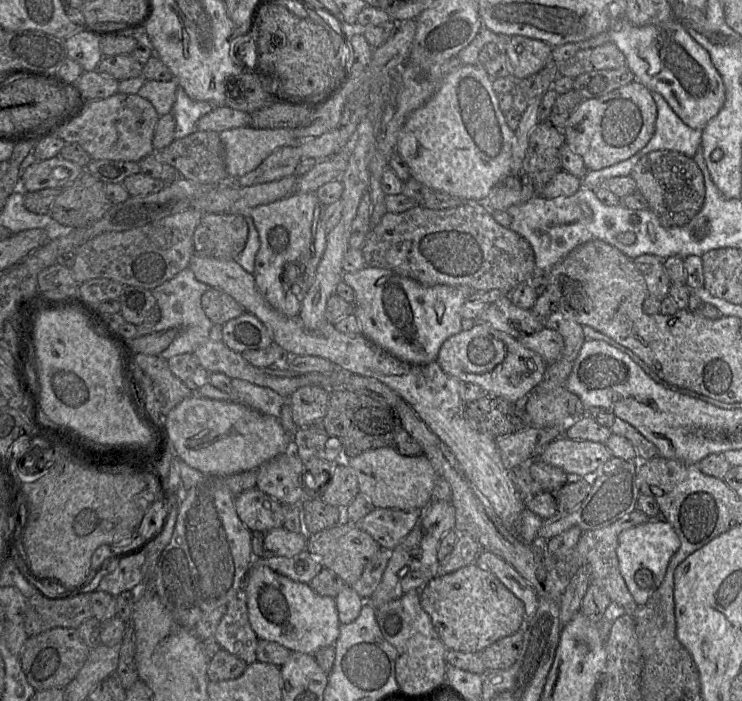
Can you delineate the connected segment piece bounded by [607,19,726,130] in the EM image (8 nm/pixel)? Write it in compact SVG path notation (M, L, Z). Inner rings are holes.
M674 19L646 26L622 22L607 33L610 42L625 55L626 66L633 72L635 81L643 84L651 92L660 93L686 125L702 130L719 113L726 97L722 77L714 67L709 53L691 37L679 21Z

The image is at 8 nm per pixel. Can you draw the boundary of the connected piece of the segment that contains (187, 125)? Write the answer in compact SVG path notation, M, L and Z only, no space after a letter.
M178 86L176 91L176 99L170 113L174 116L175 139L181 139L196 131L197 121L209 113L214 105L191 99L184 89Z

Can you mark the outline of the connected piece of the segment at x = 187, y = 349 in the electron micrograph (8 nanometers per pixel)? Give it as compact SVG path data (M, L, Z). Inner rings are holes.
M186 268L172 279L151 290L161 310L161 319L153 327L147 327L145 324L139 325L136 338L175 328L179 330L179 336L163 351L164 355L159 354L159 356L168 360L175 355L194 353L200 345L209 340L213 326L201 307L201 297L209 288L208 285L198 281L189 268Z

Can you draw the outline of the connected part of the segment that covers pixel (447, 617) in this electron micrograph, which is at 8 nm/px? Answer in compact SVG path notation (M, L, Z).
M471 563L450 574L437 575L420 590L419 600L423 610L430 616L432 624L446 648L448 650L455 650L459 652L481 653L485 648L492 645L496 641L518 632L525 624L526 619L530 619L526 618L524 603L518 599L494 574L479 567L476 563Z

